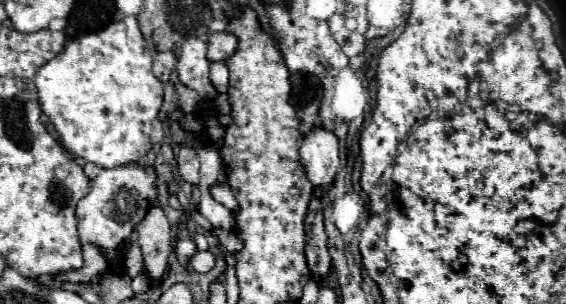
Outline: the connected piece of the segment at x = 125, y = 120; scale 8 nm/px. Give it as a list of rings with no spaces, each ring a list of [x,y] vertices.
[[[134,16],[66,42],[64,52],[36,72],[38,100],[64,148],[100,168],[138,162],[152,148],[150,128],[162,106],[164,84],[152,74],[152,52]]]

